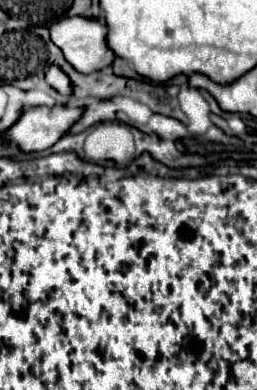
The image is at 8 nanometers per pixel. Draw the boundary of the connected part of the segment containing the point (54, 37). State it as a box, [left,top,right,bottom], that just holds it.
[50,16,114,74]

